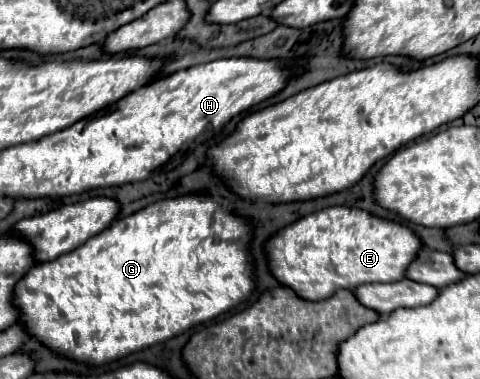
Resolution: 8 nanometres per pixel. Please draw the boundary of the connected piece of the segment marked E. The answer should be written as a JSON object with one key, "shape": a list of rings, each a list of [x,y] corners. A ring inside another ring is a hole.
{"shape":[[[330,206],[300,218],[270,238],[266,252],[272,274],[306,300],[330,298],[340,288],[406,278],[410,262],[422,250],[422,238],[402,222],[380,218],[368,210]]]}

